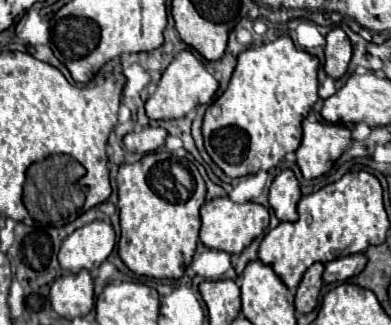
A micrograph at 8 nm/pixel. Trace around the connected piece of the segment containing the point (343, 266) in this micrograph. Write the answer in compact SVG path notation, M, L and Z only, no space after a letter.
M350 254L350 256L328 262L324 276L330 282L346 282L346 280L354 278L356 274L360 274L364 270L366 262L368 262L366 254Z

